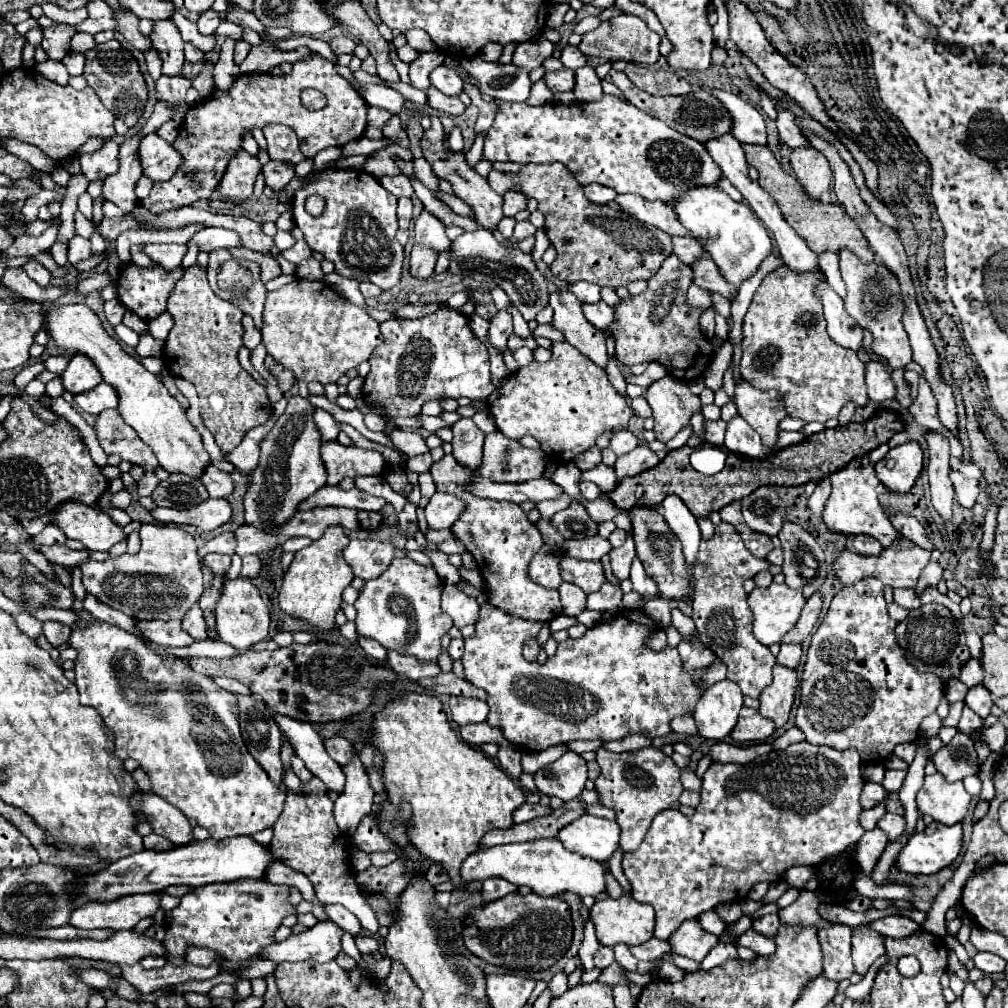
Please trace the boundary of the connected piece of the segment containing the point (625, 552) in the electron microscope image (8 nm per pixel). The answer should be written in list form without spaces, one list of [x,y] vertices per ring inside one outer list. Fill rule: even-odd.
[[[628,536],[626,542],[624,542],[620,548],[614,548],[614,550],[610,552],[612,572],[614,572],[616,578],[620,578],[620,580],[628,578],[628,574],[630,574],[630,564],[632,564],[634,556],[636,556],[636,550],[634,550],[634,540],[632,540],[632,536]]]

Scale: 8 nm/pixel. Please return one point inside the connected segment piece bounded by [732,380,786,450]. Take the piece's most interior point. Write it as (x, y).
(762, 410)

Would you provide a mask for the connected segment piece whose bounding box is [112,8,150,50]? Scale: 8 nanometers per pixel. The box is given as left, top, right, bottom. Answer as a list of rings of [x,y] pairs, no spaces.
[[[112,8],[112,14],[114,14],[116,22],[118,22],[118,28],[116,28],[116,30],[118,30],[134,48],[146,50],[146,48],[150,46],[150,38],[146,38],[146,36],[142,36],[142,34],[138,32],[138,18],[136,18],[134,14],[130,14],[130,12],[126,12],[126,10],[120,10],[120,8]]]

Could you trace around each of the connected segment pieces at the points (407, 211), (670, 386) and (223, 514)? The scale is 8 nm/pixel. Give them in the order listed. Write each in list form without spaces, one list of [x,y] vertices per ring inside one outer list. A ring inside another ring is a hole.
[[[400,198],[398,200],[398,224],[400,228],[410,228],[410,220],[412,220],[412,202],[410,198]]]
[[[664,378],[652,382],[644,394],[654,412],[654,432],[660,442],[668,442],[690,422],[690,416],[700,410],[700,398],[690,394],[684,382],[678,378]]]
[[[208,498],[206,502],[190,508],[190,510],[174,510],[174,508],[156,508],[152,512],[154,520],[158,522],[176,522],[176,524],[192,524],[198,530],[210,532],[230,520],[232,508],[226,500]]]

